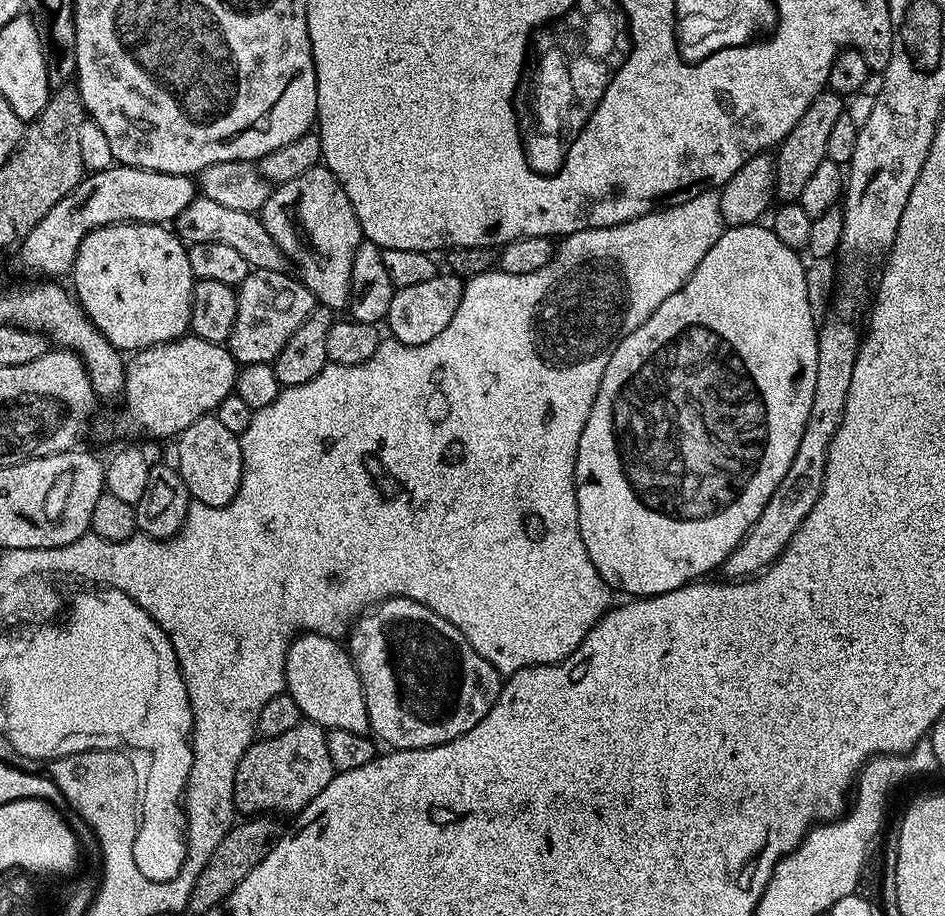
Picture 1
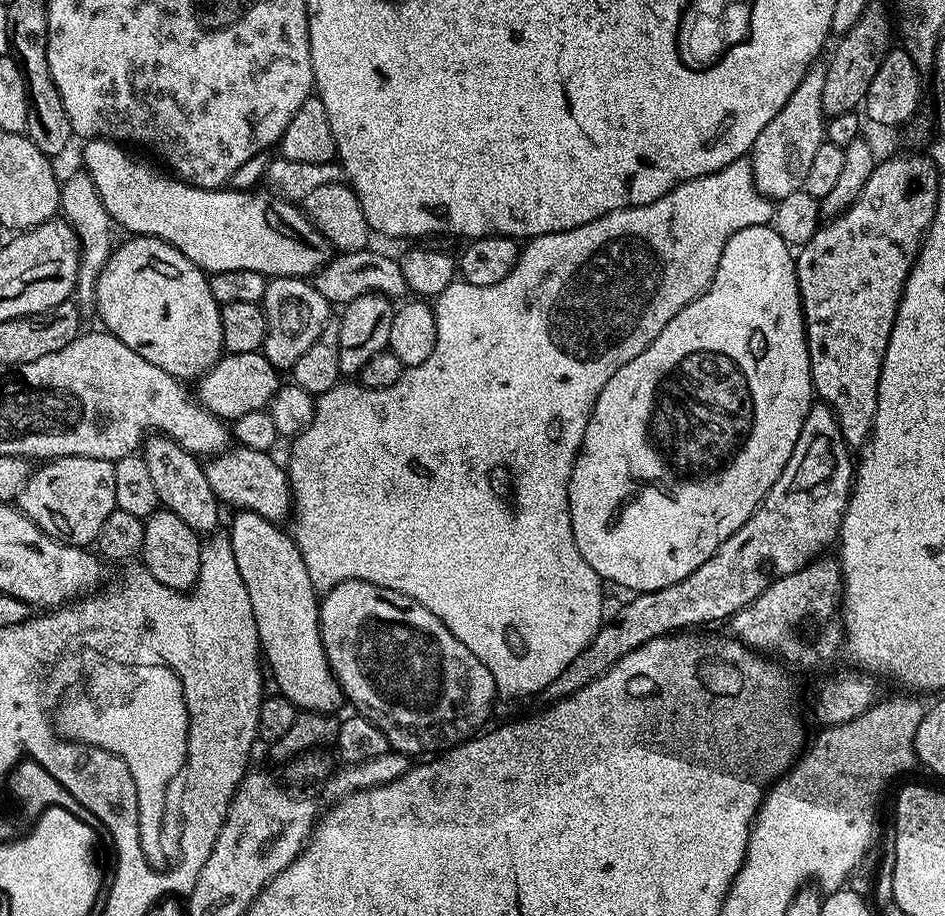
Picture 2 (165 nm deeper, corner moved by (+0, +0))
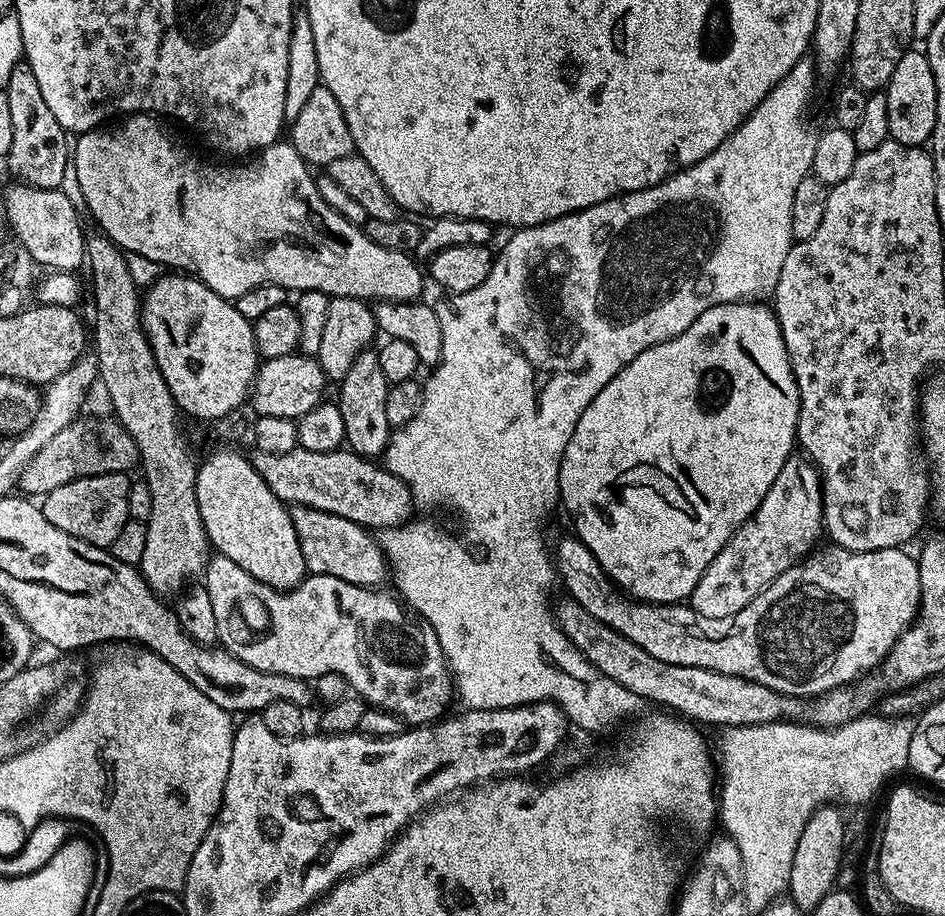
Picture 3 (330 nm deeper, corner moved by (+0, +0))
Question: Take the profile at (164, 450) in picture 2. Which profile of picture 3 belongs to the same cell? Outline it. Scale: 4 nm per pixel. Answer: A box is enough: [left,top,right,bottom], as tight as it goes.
[202,554,454,726]

